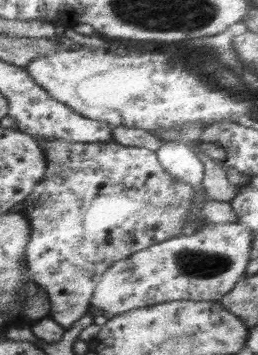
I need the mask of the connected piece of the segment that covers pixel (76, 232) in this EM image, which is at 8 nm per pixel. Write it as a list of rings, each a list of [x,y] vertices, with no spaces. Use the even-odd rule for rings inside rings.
[[[40,138],[37,142],[45,150],[48,162],[42,179],[23,200],[20,210],[32,229],[23,266],[29,279],[41,285],[48,294],[51,305],[48,317],[68,330],[89,311],[90,296],[97,281],[113,263],[151,245],[194,231],[186,225],[195,200],[195,187],[168,173],[158,162],[156,153],[146,148],[114,141],[80,143]]]

